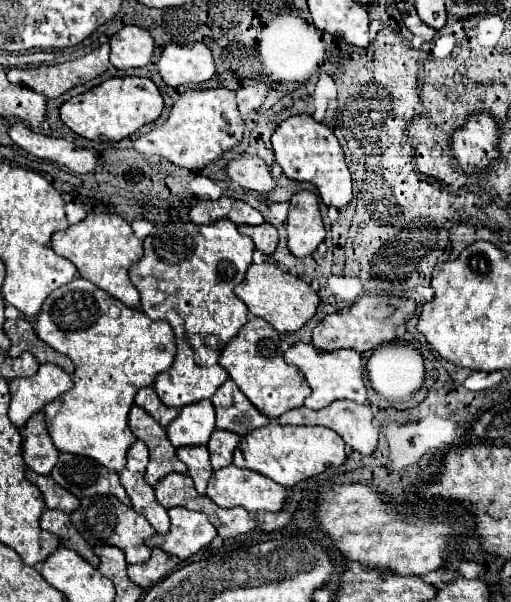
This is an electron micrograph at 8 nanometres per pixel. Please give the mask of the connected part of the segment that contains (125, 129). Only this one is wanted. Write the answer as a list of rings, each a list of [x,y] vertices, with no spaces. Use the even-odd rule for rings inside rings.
[[[111,77],[87,93],[75,95],[59,107],[61,121],[81,137],[93,141],[121,141],[135,133],[141,125],[161,115],[163,99],[151,79],[145,77]]]

